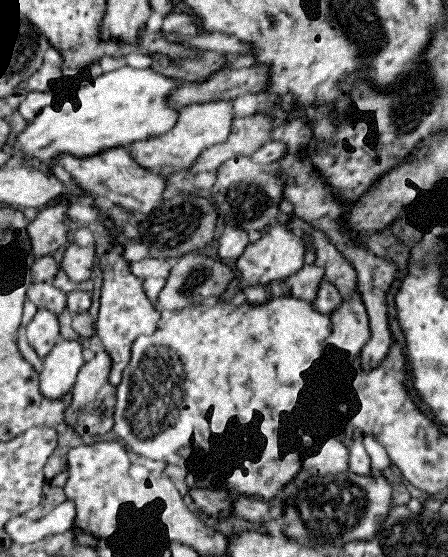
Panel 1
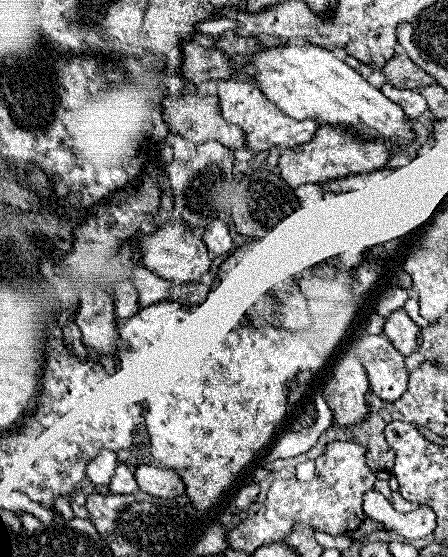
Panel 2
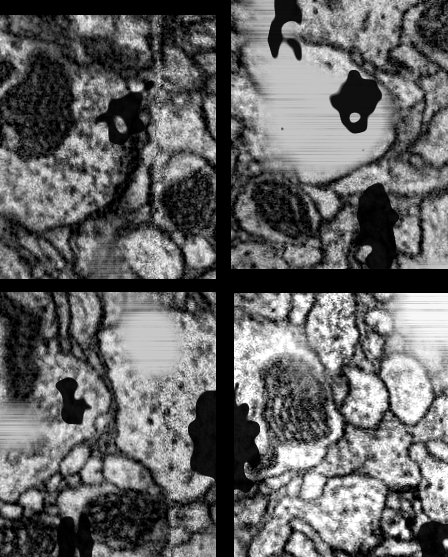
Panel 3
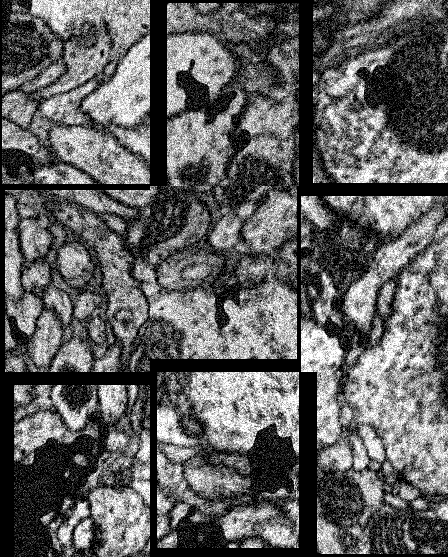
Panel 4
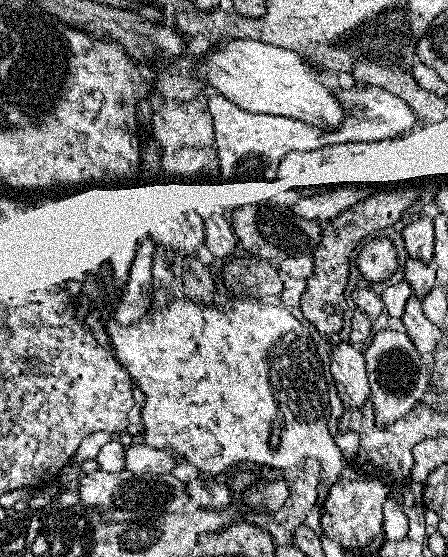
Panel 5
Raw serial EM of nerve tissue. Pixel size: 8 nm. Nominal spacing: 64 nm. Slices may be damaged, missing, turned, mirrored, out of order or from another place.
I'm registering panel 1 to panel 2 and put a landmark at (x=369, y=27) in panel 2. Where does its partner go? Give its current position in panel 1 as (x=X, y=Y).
(x=77, y=39)

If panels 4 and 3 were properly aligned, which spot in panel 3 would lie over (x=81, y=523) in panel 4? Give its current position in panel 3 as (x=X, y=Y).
(x=394, y=513)

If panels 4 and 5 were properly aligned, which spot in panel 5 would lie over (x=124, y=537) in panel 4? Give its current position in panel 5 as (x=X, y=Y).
(x=349, y=529)

